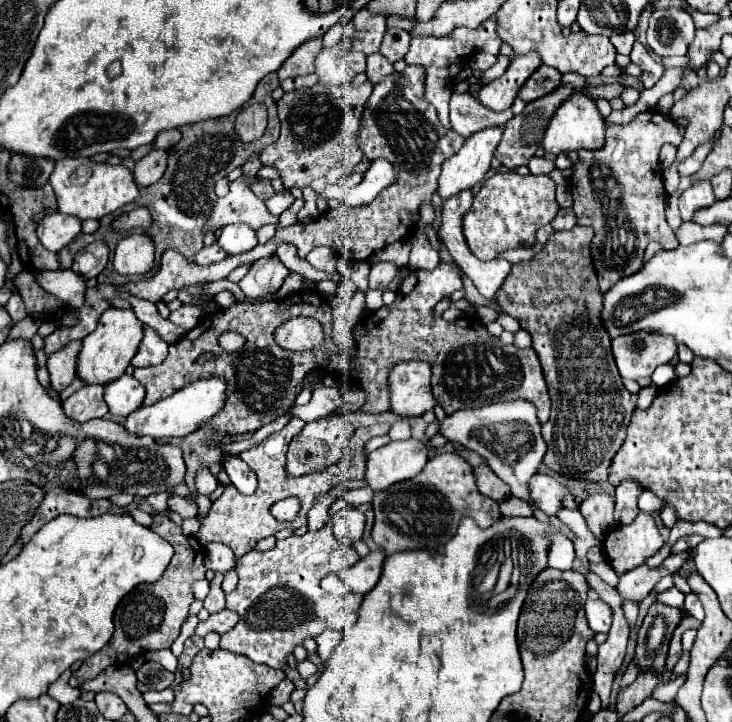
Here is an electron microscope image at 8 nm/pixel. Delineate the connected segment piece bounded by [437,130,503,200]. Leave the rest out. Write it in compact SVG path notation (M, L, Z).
M483 130L473 134L465 140L463 148L443 164L437 188L441 200L449 200L461 190L471 190L485 180L501 134L503 130Z

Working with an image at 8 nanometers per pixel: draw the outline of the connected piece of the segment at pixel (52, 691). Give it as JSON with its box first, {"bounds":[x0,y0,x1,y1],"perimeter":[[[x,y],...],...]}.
{"bounds":[48,669,80,705],"perimeter":[[[70,669],[66,670],[48,688],[48,695],[60,702],[61,705],[71,705],[80,696],[80,690],[69,686],[69,678],[72,675]]]}

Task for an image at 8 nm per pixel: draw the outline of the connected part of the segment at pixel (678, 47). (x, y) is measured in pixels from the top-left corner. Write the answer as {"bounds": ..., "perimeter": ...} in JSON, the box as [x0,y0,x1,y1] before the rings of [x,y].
{"bounds":[647,8,695,56],"perimeter":[[[681,8],[653,10],[647,30],[647,46],[657,56],[685,56],[695,36],[695,24],[689,12]]]}

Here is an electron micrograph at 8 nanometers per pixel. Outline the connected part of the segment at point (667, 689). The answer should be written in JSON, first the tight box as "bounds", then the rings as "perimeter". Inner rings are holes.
{"bounds":[651,673,687,703],"perimeter":[[[684,673],[672,682],[657,685],[651,697],[664,703],[673,701],[679,688],[685,683],[686,679],[687,673]]]}

